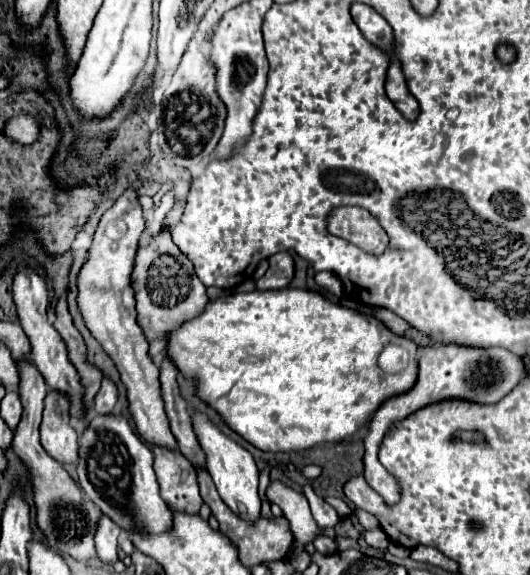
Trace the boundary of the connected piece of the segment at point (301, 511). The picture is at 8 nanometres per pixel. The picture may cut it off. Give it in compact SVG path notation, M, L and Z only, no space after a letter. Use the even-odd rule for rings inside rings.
M271 482L267 488L267 498L283 510L283 516L289 520L295 540L299 540L301 544L313 540L313 536L317 534L317 524L311 516L307 498L301 492L295 492L281 482Z

